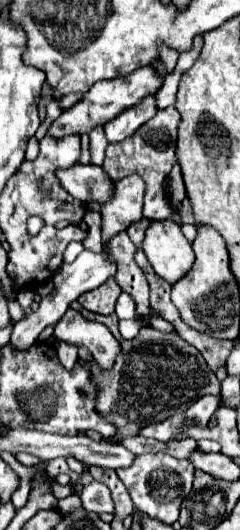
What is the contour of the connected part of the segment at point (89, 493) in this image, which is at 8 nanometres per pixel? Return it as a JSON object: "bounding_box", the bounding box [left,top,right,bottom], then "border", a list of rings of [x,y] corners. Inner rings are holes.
{"bounding_box":[81,481,113,513],"border":[[[99,481],[85,485],[81,493],[81,501],[83,501],[83,507],[91,513],[111,513],[113,511],[111,491]]]}

